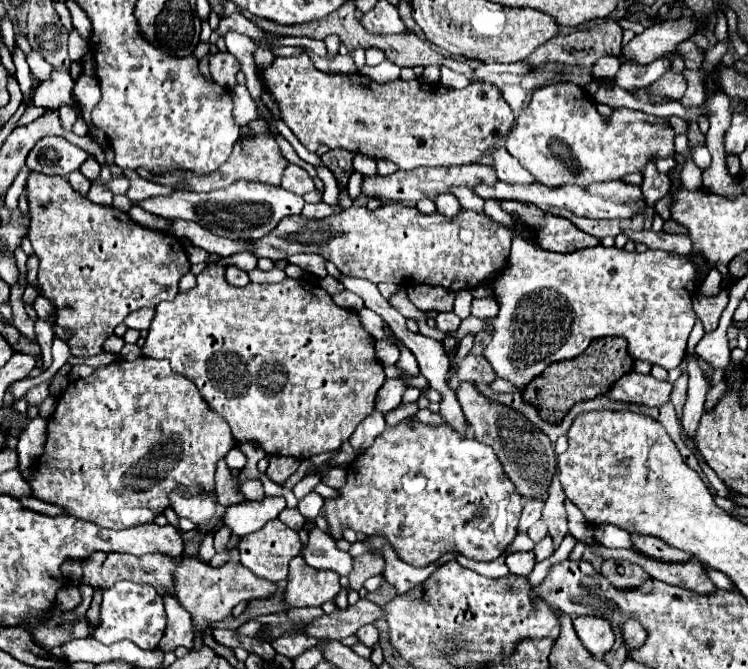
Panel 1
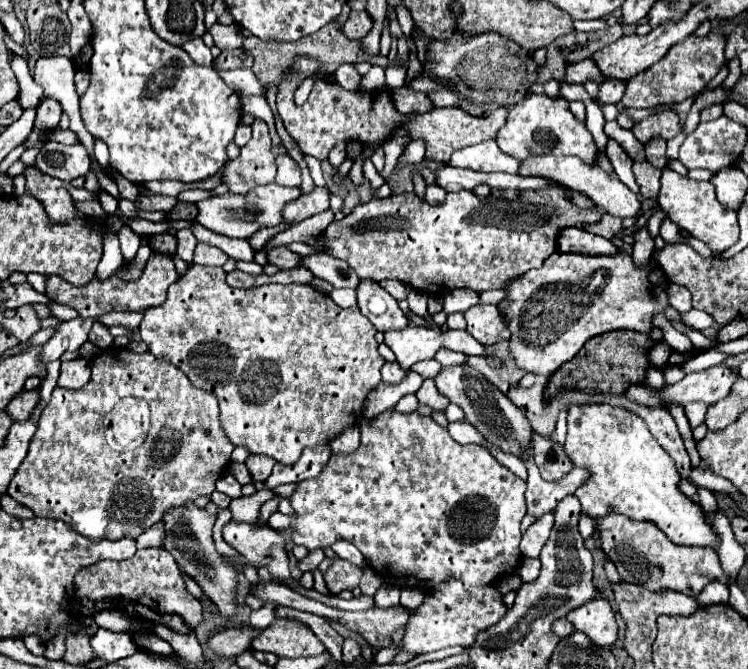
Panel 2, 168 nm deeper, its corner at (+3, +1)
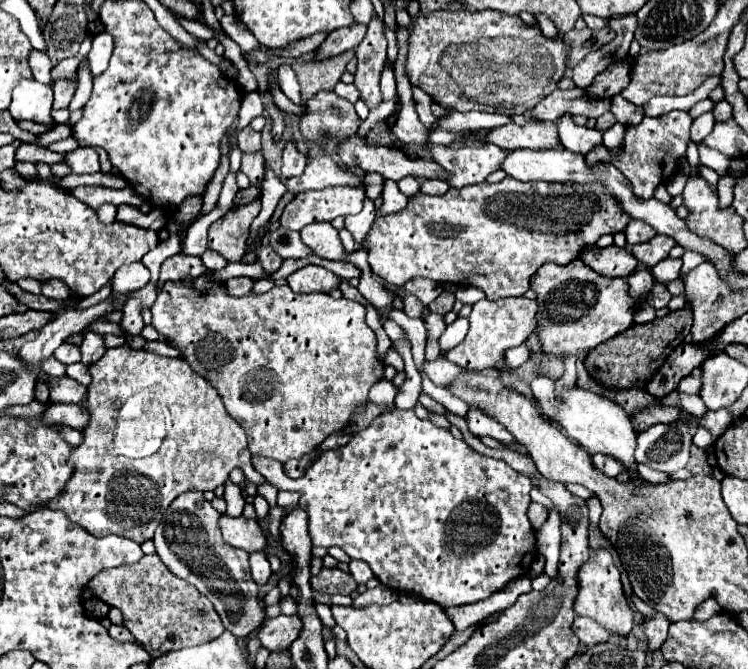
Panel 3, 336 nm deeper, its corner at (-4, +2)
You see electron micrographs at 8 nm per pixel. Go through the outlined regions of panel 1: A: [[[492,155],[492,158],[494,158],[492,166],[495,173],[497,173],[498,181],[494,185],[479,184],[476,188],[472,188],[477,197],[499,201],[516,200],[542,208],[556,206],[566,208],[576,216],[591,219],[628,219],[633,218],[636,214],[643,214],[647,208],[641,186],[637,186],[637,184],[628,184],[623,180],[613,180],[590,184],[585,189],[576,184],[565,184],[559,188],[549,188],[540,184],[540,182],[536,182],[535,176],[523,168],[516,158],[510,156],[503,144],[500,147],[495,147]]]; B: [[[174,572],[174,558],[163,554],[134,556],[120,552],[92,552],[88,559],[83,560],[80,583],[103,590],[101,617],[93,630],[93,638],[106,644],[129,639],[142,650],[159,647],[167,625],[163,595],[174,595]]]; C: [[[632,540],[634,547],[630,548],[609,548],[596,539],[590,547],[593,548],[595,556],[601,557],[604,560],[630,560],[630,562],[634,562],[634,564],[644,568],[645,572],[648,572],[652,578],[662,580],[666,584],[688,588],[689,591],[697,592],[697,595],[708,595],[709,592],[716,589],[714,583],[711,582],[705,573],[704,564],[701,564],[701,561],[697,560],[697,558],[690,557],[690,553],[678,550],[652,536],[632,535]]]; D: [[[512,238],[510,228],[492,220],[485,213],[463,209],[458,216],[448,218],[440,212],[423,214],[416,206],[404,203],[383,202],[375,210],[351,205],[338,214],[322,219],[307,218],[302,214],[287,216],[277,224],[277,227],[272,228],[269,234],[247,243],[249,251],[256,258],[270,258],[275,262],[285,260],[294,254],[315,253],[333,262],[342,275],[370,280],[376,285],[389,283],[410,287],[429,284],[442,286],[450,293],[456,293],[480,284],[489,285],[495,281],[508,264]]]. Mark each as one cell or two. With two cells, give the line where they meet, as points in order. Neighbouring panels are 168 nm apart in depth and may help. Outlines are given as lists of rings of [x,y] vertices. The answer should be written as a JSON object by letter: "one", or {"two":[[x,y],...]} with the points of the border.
{"A":{"two":[[498,181],[503,180],[507,183],[524,184],[535,182]]},"B":{"two":[[103,591],[116,581],[131,580],[136,583],[149,583],[162,597]]},"C":{"two":[[633,548],[651,558],[666,562],[683,562],[690,558]]},"D":"one"}

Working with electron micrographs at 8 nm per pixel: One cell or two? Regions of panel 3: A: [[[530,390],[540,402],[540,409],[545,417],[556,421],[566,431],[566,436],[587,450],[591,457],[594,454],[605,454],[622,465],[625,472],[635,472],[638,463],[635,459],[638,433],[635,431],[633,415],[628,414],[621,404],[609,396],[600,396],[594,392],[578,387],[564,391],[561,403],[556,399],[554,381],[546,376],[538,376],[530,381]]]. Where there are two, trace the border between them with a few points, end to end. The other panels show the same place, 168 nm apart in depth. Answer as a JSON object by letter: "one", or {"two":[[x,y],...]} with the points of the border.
{"A":"one"}

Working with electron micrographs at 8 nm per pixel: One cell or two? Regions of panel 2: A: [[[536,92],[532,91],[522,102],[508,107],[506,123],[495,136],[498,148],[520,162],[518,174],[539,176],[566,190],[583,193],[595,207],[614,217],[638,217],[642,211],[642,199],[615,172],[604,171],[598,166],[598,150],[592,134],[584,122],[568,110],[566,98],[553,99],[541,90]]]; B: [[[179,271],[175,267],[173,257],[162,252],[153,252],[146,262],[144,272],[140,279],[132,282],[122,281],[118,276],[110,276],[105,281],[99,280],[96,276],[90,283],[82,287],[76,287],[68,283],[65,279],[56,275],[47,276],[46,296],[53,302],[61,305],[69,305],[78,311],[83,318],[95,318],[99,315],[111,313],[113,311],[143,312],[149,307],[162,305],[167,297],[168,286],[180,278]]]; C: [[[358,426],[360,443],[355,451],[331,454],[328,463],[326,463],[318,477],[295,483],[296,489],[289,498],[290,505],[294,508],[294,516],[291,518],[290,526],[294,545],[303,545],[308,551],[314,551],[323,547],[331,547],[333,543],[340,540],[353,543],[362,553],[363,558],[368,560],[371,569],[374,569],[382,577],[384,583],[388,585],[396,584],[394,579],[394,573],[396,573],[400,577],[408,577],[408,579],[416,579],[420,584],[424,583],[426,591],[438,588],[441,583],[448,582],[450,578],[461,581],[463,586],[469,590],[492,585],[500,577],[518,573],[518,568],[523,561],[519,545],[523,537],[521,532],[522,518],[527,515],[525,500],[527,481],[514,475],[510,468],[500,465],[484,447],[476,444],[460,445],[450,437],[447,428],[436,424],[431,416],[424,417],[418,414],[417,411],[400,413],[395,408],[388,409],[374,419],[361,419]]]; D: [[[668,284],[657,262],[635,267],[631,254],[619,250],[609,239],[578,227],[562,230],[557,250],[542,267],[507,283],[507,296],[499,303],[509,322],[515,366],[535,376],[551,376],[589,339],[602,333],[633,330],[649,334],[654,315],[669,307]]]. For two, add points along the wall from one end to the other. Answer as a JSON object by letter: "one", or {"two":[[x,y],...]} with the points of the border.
{"A":{"two":[[520,162],[534,153],[548,153],[556,156],[574,155],[586,163],[596,164]]},"B":"one","C":"one","D":{"two":[[557,250],[588,255],[611,255],[619,250]]}}

